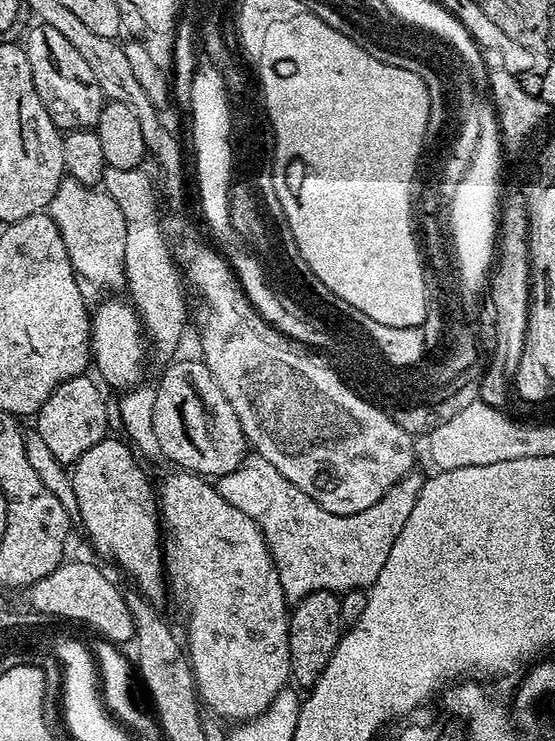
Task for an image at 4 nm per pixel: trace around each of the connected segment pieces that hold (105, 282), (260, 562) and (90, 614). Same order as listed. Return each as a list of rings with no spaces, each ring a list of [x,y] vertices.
[[[66,178],[54,194],[50,205],[50,215],[62,234],[62,242],[66,242],[72,268],[81,281],[89,280],[100,288],[121,287],[123,289],[125,287],[126,218],[122,218],[122,210],[118,210],[118,202],[114,202],[114,198],[110,198],[108,193],[99,187],[87,188],[85,184],[79,184],[77,180]]]
[[[172,470],[172,473],[158,484],[159,519],[162,521],[163,536],[163,560],[166,565],[167,587],[170,589],[170,596],[180,603],[184,616],[188,619],[188,640],[186,636],[186,651],[188,659],[192,661],[192,673],[196,679],[198,695],[203,707],[208,708],[216,716],[231,722],[243,722],[253,720],[258,714],[262,714],[274,702],[274,698],[284,688],[289,687],[292,667],[290,666],[290,646],[288,645],[288,618],[290,615],[290,602],[284,596],[282,582],[278,578],[276,563],[272,557],[272,551],[268,548],[266,538],[258,525],[238,510],[220,493],[215,483],[209,482],[205,477],[197,476],[194,472],[185,470]]]
[[[84,560],[61,562],[46,578],[28,585],[27,607],[31,611],[43,613],[45,617],[61,616],[64,620],[81,620],[100,631],[99,635],[117,646],[131,641],[134,636],[132,615],[124,601],[124,592],[112,585],[112,580],[100,568],[87,564]]]

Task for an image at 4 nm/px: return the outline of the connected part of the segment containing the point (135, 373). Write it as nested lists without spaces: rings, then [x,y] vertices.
[[[108,300],[100,309],[95,309],[92,316],[92,360],[94,368],[100,371],[99,379],[105,385],[119,390],[131,390],[141,383],[144,376],[144,344],[146,348],[146,333],[141,325],[139,315],[131,303],[123,304],[120,300]]]

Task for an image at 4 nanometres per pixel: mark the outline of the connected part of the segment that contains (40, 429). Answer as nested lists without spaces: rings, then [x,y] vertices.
[[[88,374],[75,376],[58,385],[34,417],[34,431],[42,436],[47,448],[63,466],[74,465],[90,446],[103,440],[110,432],[108,404],[100,393],[101,385],[90,377]]]

